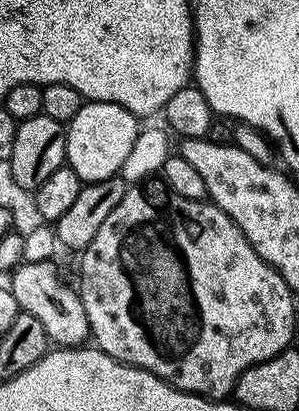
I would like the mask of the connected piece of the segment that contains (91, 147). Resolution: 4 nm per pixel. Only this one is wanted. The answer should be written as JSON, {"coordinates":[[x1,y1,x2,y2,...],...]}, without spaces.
{"coordinates":[[82,102,79,113,75,113,65,132,66,164,75,169,82,184,110,179,120,172,123,161,127,161,127,153,131,153,131,145,135,145,138,130,138,116,118,103]]}

